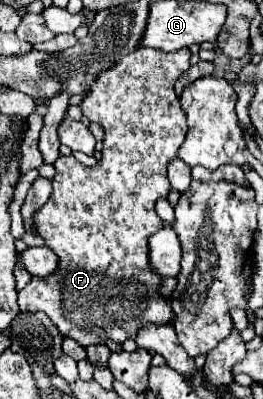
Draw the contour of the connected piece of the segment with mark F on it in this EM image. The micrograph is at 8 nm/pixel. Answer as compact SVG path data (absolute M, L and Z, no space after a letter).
M140 47L126 55L118 67L112 67L100 75L90 95L80 103L84 117L104 129L104 151L102 159L94 167L78 163L73 155L60 155L54 163L56 175L52 179L54 191L48 203L36 211L36 233L46 241L46 245L60 257L60 267L48 277L32 277L32 281L18 293L20 311L36 313L44 311L64 335L70 335L82 347L100 345L106 339L122 343L126 339L136 339L138 347L148 347L160 353L166 363L184 373L190 379L198 369L194 359L180 347L174 327L168 323L172 319L172 309L168 301L160 297L158 287L162 279L148 267L148 237L162 229L162 221L156 215L156 201L168 195L170 181L166 177L168 163L176 157L176 151L184 143L188 125L184 111L174 93L176 79L190 67L190 49L184 47L174 53L156 51L150 47Z

